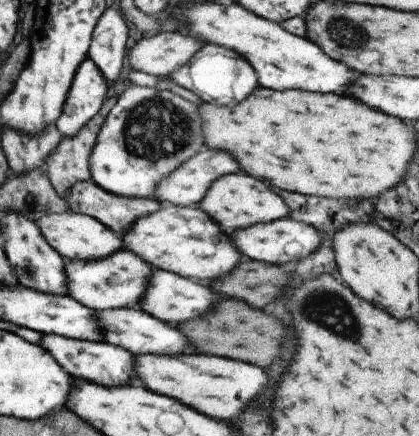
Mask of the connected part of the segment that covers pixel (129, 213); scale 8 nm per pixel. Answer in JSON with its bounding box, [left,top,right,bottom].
[64,181,161,237]

